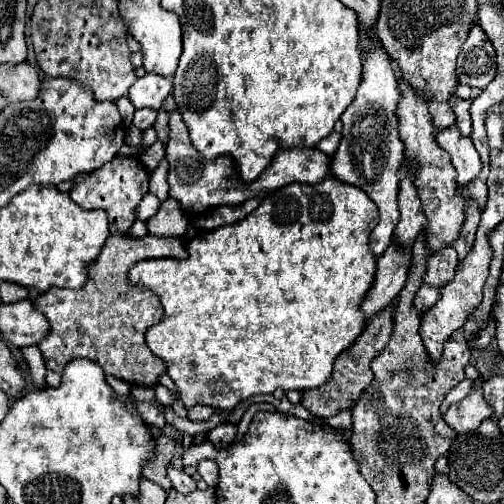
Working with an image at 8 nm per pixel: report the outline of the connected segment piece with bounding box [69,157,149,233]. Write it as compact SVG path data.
M115 157L113 161L103 165L103 169L97 169L95 173L91 173L89 179L77 183L69 191L69 195L83 209L103 209L103 211L107 211L109 227L113 231L127 233L129 227L135 221L135 207L139 205L143 195L149 191L147 183L149 183L149 175L147 175L147 171L143 171L143 165L137 157L125 157L125 159Z

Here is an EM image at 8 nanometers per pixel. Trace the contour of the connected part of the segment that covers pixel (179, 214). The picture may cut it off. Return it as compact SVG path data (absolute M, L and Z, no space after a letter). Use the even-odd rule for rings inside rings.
M168 198L161 204L158 213L153 215L151 219L147 219L145 223L147 223L147 231L151 235L185 237L189 220L179 203L174 199Z

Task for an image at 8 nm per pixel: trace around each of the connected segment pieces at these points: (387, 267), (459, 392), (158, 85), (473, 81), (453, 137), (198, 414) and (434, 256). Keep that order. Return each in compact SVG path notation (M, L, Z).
M395 245L387 247L385 253L377 259L375 281L361 301L363 305L359 307L367 319L387 309L395 301L397 293L405 285L409 265L411 265L411 251L401 251Z
M464 379L457 386L453 387L440 406L441 413L444 414L453 403L457 403L465 398L470 393L472 387L472 381L469 379Z
M151 73L151 75L143 75L131 85L129 101L133 103L135 109L143 109L143 107L159 109L169 93L171 93L171 79Z
M473 25L457 57L457 77L473 89L485 89L495 77L495 49L479 25Z
M457 125L439 129L437 141L439 141L441 149L445 149L449 153L451 163L457 169L457 181L459 183L469 183L479 175L479 171L481 171L479 153L473 147L473 141L459 133Z
M199 405L199 407L195 407L195 409L189 409L189 419L191 419L191 421L205 421L205 419L209 419L213 413L215 413L215 409L205 407L205 405Z
M445 245L433 251L427 259L427 271L423 275L423 283L429 287L443 287L455 277L457 267L457 251L453 245Z

